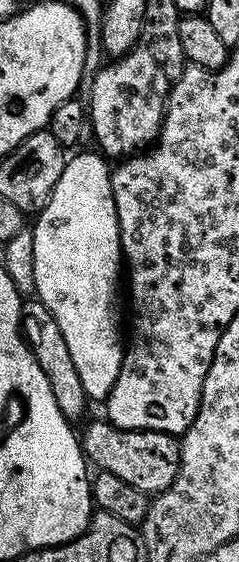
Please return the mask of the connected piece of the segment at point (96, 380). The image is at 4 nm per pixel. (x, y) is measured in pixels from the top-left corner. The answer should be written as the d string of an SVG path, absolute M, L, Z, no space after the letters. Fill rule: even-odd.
M83 151L75 156L72 154L68 158L61 173L61 181L57 181L45 209L34 220L36 223L31 236L35 295L46 305L49 313L53 313L57 325L61 325L61 333L65 333L65 345L69 345L73 366L81 377L81 385L85 385L88 400L103 401L113 389L113 381L117 381L125 350L125 339L119 336L119 319L115 316L115 290L119 287L121 248L117 209L111 188L112 168L102 154L92 151Z

